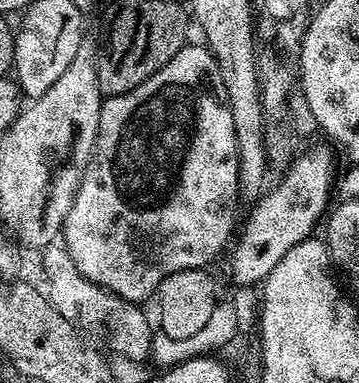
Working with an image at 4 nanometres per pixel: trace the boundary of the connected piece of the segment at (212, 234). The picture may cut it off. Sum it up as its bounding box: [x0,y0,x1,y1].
[60,43,240,303]

